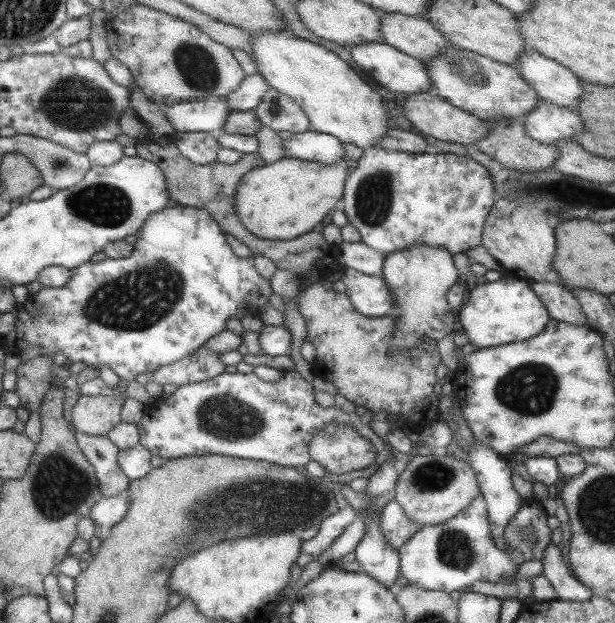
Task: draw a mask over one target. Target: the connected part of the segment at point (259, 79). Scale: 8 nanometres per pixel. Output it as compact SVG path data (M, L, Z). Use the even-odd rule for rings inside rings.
M246 74L239 88L226 95L227 103L231 105L231 110L254 110L261 103L261 98L269 88L263 75Z

